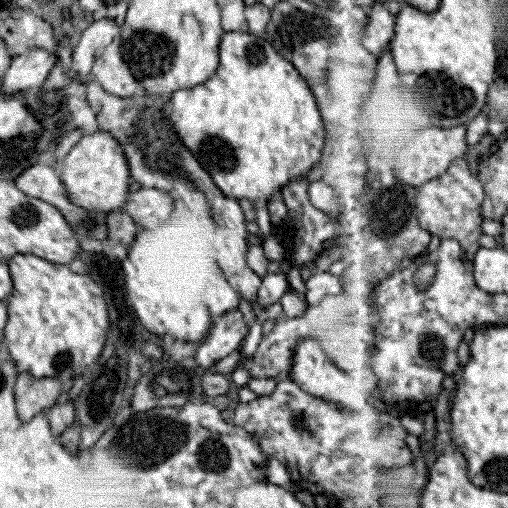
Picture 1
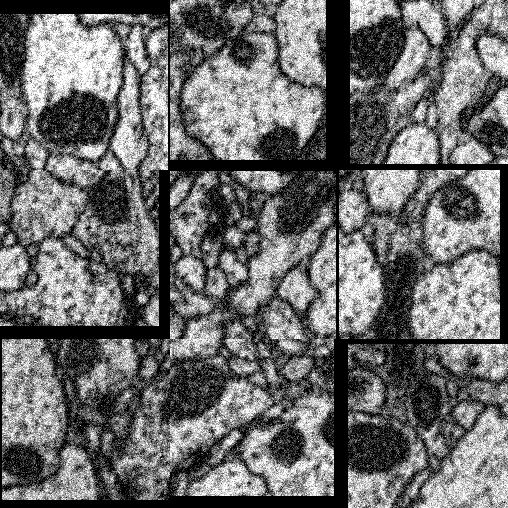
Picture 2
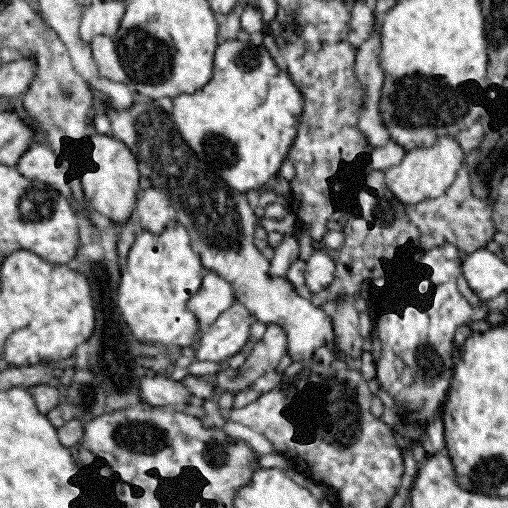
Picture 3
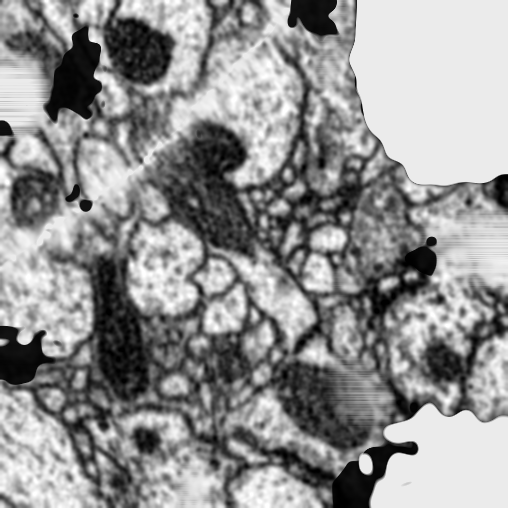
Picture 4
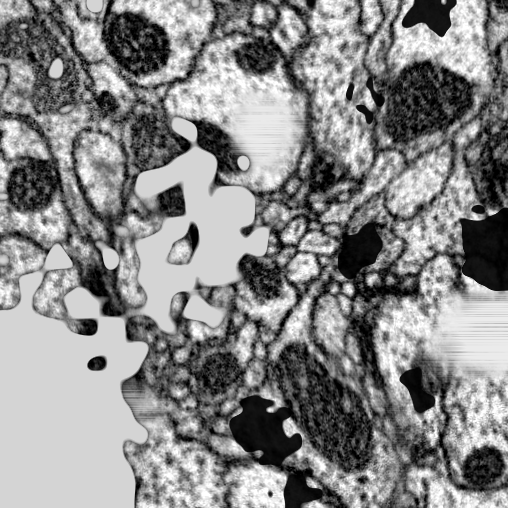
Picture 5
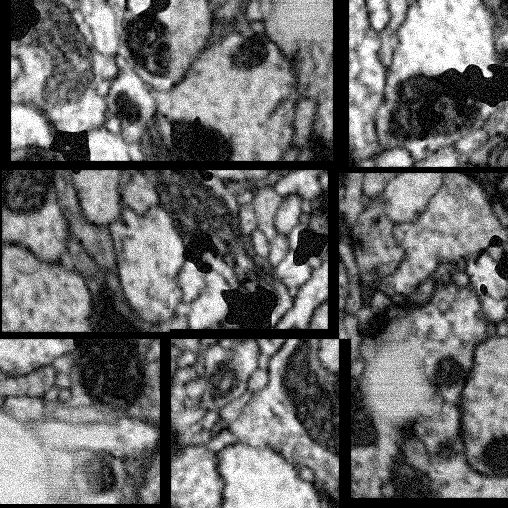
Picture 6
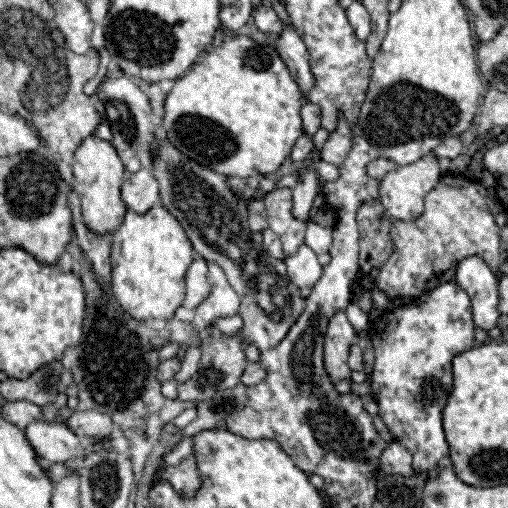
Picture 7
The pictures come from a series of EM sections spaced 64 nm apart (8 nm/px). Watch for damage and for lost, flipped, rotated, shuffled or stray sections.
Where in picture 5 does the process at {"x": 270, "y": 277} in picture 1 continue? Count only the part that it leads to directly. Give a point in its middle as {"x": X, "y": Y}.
{"x": 297, "y": 229}

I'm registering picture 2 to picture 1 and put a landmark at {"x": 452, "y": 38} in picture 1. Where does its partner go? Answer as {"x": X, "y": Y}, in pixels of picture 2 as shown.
{"x": 63, "y": 56}

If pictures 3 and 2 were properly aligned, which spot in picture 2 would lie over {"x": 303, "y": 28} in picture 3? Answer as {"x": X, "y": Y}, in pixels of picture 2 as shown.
{"x": 186, "y": 20}

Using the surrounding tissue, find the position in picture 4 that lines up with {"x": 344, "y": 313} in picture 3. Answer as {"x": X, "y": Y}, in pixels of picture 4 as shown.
{"x": 341, "y": 316}

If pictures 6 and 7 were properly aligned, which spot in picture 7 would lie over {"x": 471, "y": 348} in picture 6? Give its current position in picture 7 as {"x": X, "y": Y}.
{"x": 451, "y": 362}

